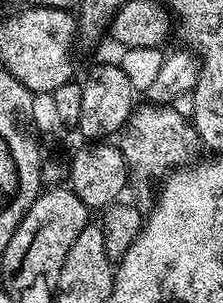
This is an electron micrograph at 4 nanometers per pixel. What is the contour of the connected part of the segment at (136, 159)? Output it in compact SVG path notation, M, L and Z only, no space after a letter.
M148 101L145 104L145 107L137 106L133 110L132 116L124 122L124 129L118 135L118 146L128 166L128 187L136 194L134 202L141 209L153 206L154 188L161 180L173 171L189 166L199 156L196 154L202 151L200 135L191 118L176 113L166 103Z

